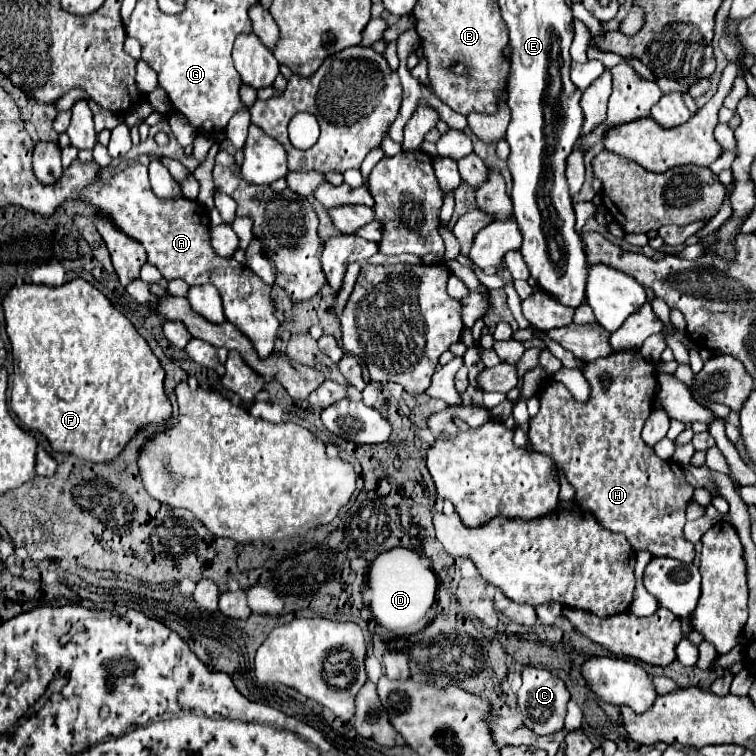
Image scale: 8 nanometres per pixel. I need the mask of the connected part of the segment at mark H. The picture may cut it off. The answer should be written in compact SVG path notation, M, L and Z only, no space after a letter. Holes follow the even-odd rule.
M640 349L618 351L608 357L600 357L596 361L584 363L582 375L590 385L590 399L576 401L572 393L558 381L546 381L540 391L540 413L530 419L530 443L534 451L548 453L554 457L556 465L564 469L568 481L576 489L574 501L592 511L598 523L604 529L618 531L626 535L634 551L648 549L654 557L672 557L682 563L694 561L694 545L684 537L682 529L686 523L686 505L692 499L692 485L686 483L684 471L674 461L662 461L650 445L646 445L640 437L644 421L652 413L654 393L656 393L656 375L654 363L646 361ZM600 375L610 377L608 389L602 387Z

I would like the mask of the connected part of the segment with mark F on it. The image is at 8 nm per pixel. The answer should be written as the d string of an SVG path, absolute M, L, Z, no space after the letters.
M74 279L68 281L60 287L48 287L48 285L36 285L36 283L24 283L20 287L12 287L8 289L8 293L2 299L2 307L4 307L4 317L6 317L6 333L10 337L12 343L12 357L14 357L14 383L12 383L12 395L10 395L10 409L16 413L16 417L28 427L28 429L36 429L40 431L52 445L54 451L68 451L80 459L86 461L110 461L112 457L120 455L120 449L124 449L124 445L134 437L134 433L140 427L146 427L148 423L168 423L172 407L170 401L164 393L164 369L160 367L158 357L152 353L152 349L148 347L146 339L136 331L136 327L128 321L126 315L122 315L118 309L112 307L112 303L96 289L92 287L88 281L84 279Z

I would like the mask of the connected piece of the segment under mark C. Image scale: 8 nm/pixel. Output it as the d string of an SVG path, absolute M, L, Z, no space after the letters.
M526 667L522 671L522 687L518 691L518 703L524 713L524 725L532 729L538 735L552 735L562 731L564 717L566 717L566 703L570 699L570 693L560 677L546 669Z

